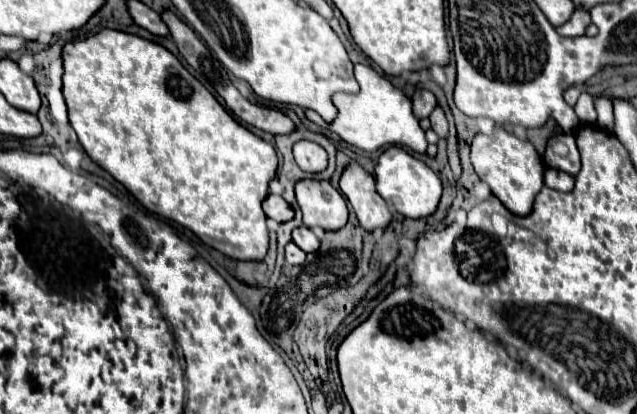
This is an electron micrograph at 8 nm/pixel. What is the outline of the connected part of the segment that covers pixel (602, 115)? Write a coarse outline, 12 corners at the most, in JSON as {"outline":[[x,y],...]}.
{"outline":[[597,98],[597,122],[603,130],[613,132],[613,104]]}

